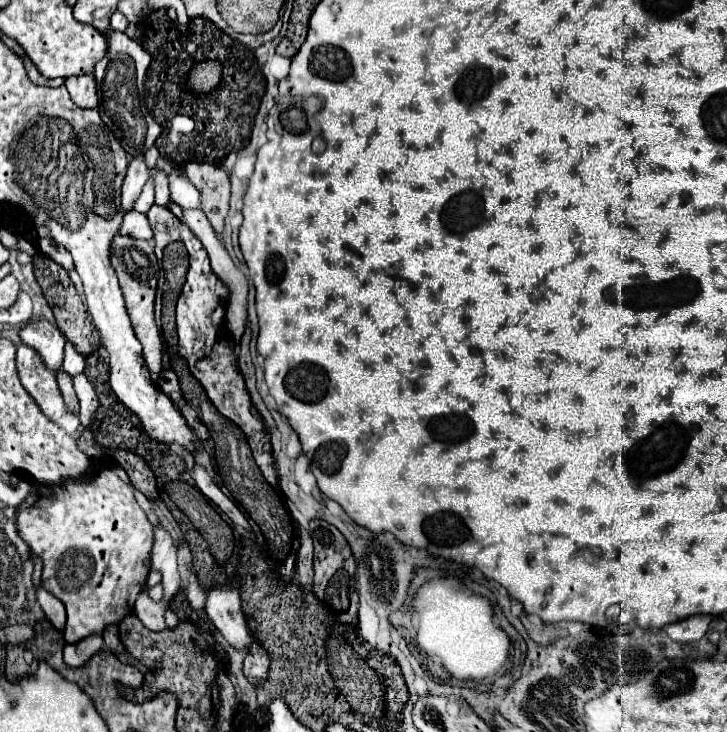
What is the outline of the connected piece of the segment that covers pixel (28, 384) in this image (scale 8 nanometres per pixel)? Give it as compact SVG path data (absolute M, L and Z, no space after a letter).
M18 347L18 357L16 357L16 367L20 381L24 389L30 393L30 397L36 401L40 411L58 427L62 427L66 433L72 437L78 435L80 431L80 419L78 415L70 413L62 401L62 393L56 383L56 371L48 369L32 349L28 347Z

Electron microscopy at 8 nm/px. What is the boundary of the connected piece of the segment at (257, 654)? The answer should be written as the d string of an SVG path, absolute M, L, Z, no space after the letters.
M252 643L246 659L244 659L244 675L252 685L260 685L268 675L270 657L258 643Z

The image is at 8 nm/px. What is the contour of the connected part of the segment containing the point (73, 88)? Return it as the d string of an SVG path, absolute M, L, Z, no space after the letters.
M80 75L80 77L68 77L66 89L72 97L72 101L82 109L94 109L98 107L98 91L96 91L96 79L94 75Z

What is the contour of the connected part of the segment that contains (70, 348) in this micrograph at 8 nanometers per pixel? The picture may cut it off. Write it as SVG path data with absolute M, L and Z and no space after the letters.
M68 341L66 343L66 351L64 351L64 365L62 365L62 369L68 373L68 375L80 375L82 371L84 371L84 367L86 367L86 357L84 355L80 355L76 349L74 349L74 345Z

